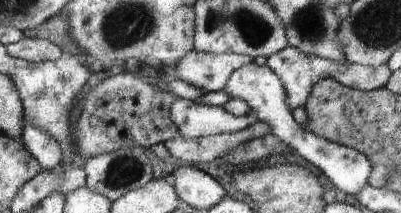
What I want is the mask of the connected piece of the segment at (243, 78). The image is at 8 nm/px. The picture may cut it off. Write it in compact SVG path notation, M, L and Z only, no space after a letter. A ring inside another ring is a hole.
M253 62L243 65L231 74L229 82L225 84L223 92L230 99L244 100L251 106L251 112L241 117L243 124L239 128L249 128L253 124L269 124L273 128L279 140L295 148L296 153L316 166L328 178L328 180L341 191L347 194L359 194L370 181L372 175L372 162L368 156L355 148L347 148L336 142L327 142L322 136L317 136L309 130L305 130L298 120L295 120L294 113L290 106L290 97L287 96L286 85L283 84L278 73L268 64L260 65Z

